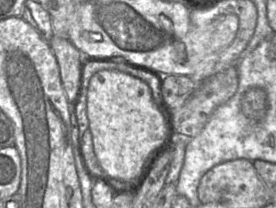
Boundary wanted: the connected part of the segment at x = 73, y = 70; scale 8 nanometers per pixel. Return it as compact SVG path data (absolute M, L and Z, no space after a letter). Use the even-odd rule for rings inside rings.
M53 36L47 41L54 54L64 92L70 102L79 96L83 68L95 55L83 55L68 39Z

